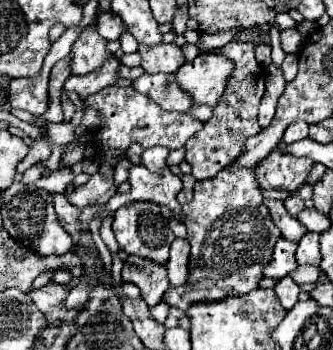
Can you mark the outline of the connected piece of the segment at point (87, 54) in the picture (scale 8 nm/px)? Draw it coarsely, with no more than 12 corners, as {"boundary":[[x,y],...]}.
{"boundary":[[84,27],[70,53],[70,73],[88,75],[112,59],[98,27]]}

